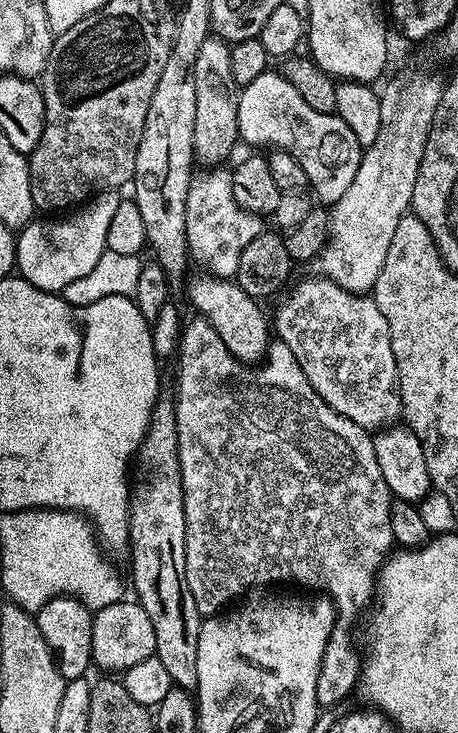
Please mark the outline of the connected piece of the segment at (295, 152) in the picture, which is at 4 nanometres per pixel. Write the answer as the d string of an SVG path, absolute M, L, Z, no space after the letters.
M279 71L258 74L254 82L240 88L238 130L243 143L269 144L269 149L293 156L302 166L315 199L324 206L336 204L358 174L362 149L354 130L342 122L340 115L314 110Z

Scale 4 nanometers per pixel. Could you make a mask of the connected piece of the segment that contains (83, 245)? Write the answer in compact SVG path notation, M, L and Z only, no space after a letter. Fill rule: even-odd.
M109 190L93 196L83 206L59 218L33 218L29 224L19 229L16 236L15 271L26 282L38 286L38 290L63 293L69 284L89 274L108 250L106 234L120 201L121 197L115 191Z

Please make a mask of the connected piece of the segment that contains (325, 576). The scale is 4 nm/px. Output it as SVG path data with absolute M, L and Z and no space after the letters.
M195 318L195 319L196 319L196 320L192 320L192 321L190 321L190 322L189 322L189 324L188 324L188 321L187 321L187 323L185 323L185 324L184 324L184 325L183 325L183 328L182 328L182 331L181 331L181 334L180 334L180 347L179 347L179 349L178 349L178 357L179 357L179 356L180 356L180 377L178 377L178 378L177 378L177 380L176 380L176 396L175 396L175 395L174 395L174 403L175 403L175 406L176 406L176 429L177 429L177 430L178 430L178 462L179 462L179 463L180 463L180 473L181 473L181 474L182 474L182 494L183 494L183 495L184 495L184 517L185 517L185 518L186 518L186 586L190 586L190 594L194 594L194 606L198 606L198 610L199 610L199 611L200 611L200 614L201 614L201 617L204 617L204 618L207 618L207 617L209 617L209 616L214 616L214 615L217 615L217 613L219 613L219 612L220 612L220 611L221 611L221 609L223 609L223 608L224 608L224 607L225 607L225 606L228 606L228 605L231 605L231 604L232 604L232 603L233 603L233 601L235 601L235 600L236 600L236 599L237 599L237 598L240 598L240 597L243 597L243 596L244 596L244 595L245 595L245 594L248 594L248 593L251 593L251 592L252 592L252 591L253 591L253 590L260 590L260 589L263 589L263 588L264 588L264 587L265 587L265 586L284 586L284 585L280 585L280 584L301 584L301 586L302 586L302 587L304 587L304 588L301 588L301 589L304 589L304 590L315 590L315 591L316 591L316 592L317 592L317 593L320 593L320 594L326 594L326 595L327 595L327 597L328 597L328 599L329 599L329 600L331 600L331 601L332 601L332 603L333 603L333 604L335 604L335 606L336 606L336 626L335 626L335 628L333 628L333 630L332 630L332 633L331 633L331 634L330 634L330 638L329 638L329 639L328 639L328 641L327 641L327 642L326 642L326 654L322 654L322 666L321 666L321 667L320 667L320 669L319 669L319 670L318 670L318 690L317 690L317 691L316 691L316 702L317 702L317 705L319 705L319 707L320 707L320 708L321 708L321 709L324 709L324 710L332 710L332 709L328 709L328 708L332 708L332 707L334 707L334 706L335 706L335 704L340 704L340 703L342 703L342 702L343 702L343 700L344 700L344 699L346 699L346 698L347 698L347 696L348 696L348 695L350 695L350 694L351 694L351 692L352 692L352 695L353 695L353 693L355 693L355 692L356 692L356 691L357 691L357 688L358 688L358 685L359 685L359 683L360 683L360 670L361 670L361 667L362 667L362 656L361 656L361 653L360 653L360 652L359 652L359 651L358 651L358 652L357 652L357 653L356 653L356 648L355 648L355 646L354 646L354 645L352 645L352 636L351 636L351 634L350 634L350 633L348 633L348 624L352 624L352 623L354 623L354 622L355 622L355 620L356 620L356 619L358 619L358 618L359 618L359 616L360 616L360 611L362 611L362 610L363 610L363 608L364 608L364 607L366 607L366 606L367 606L367 604L368 604L368 603L370 603L370 602L371 602L371 600L372 600L372 603L373 603L373 600L374 600L374 593L375 593L375 592L376 592L376 591L377 591L377 588L378 588L378 573L379 573L379 571L380 571L380 569L381 569L381 567L382 567L382 565L383 565L383 564L384 564L384 562L385 562L385 560L386 560L386 557L387 557L387 556L388 556L388 555L389 555L389 553L391 553L391 552L392 552L392 551L393 551L393 548L394 548L394 539L393 539L393 537L392 537L392 530L391 530L391 508L392 508L392 503L393 503L393 501L394 501L394 497L393 497L393 495L392 495L392 491L390 491L390 490L389 490L389 488L388 488L388 487L387 487L387 486L386 486L386 478L382 478L382 469L380 469L380 468L379 468L379 467L378 467L378 458L377 458L377 457L376 457L376 455L375 455L375 454L374 454L374 439L373 439L373 437L372 437L372 436L371 436L371 435L370 435L370 432L369 432L369 429L367 429L367 428L363 428L363 427L362 427L362 426L358 426L358 425L357 425L357 424L355 424L355 423L354 423L354 422L352 422L352 421L351 421L351 420L350 420L350 418L346 418L346 417L345 417L345 416L343 416L343 415L342 415L342 414L340 414L340 413L338 413L338 412L336 412L336 411L335 411L335 410L334 410L334 409L332 409L332 408L331 408L331 406L329 406L329 405L328 405L328 404L327 404L327 402L326 402L326 401L324 401L324 399L322 399L322 397L320 397L320 396L319 396L319 395L318 395L318 394L317 394L317 393L316 393L316 391L315 391L315 390L314 390L314 386L310 386L310 382L309 382L309 381L308 381L308 379L307 379L307 378L306 378L306 374L302 374L302 366L298 366L298 358L294 358L294 353L292 353L292 352L291 352L291 350L290 350L290 346L286 346L286 342L282 342L282 341L281 341L281 340L280 340L280 339L279 339L279 338L276 338L276 339L273 339L273 340L272 340L272 341L271 341L271 343L269 343L269 345L268 345L268 355L267 355L267 356L265 356L265 357L264 357L264 359L263 359L263 361L262 361L262 362L261 362L261 363L259 363L259 364L257 364L257 365L255 365L255 366L253 366L253 365L250 365L250 364L244 364L244 363L242 363L242 361L240 361L240 360L239 360L239 359L238 359L238 358L234 358L234 354L230 354L230 350L229 350L229 349L228 349L228 347L227 347L227 346L226 346L226 342L222 342L222 338L218 338L218 330L214 330L214 326L210 326L210 322L209 322L209 321L208 321L208 320L205 320L205 319L203 319L203 318Z

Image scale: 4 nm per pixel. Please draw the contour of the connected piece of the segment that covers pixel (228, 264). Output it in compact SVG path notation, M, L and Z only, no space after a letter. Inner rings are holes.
M212 166L207 170L197 171L192 178L192 185L186 198L186 238L188 250L193 261L201 264L205 273L221 278L235 277L238 270L238 262L242 259L242 250L258 238L258 234L265 231L266 224L259 216L255 216L250 210L238 206L238 202L232 198L232 172L224 166Z

